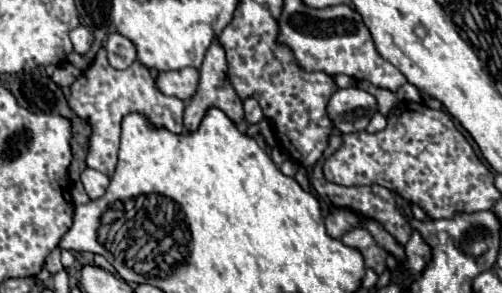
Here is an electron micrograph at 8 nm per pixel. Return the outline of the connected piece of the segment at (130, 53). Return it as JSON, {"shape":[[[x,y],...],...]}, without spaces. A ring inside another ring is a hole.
{"shape":[[[113,32],[107,38],[105,48],[109,52],[111,66],[115,66],[117,70],[125,70],[127,66],[131,66],[131,62],[137,60],[137,48],[135,48],[135,44],[129,38],[125,38],[123,34],[119,34],[119,32]]]}

